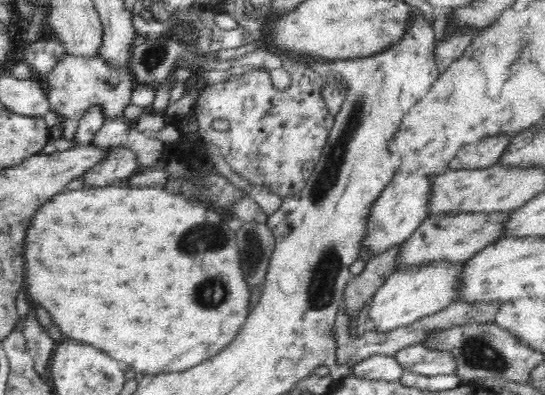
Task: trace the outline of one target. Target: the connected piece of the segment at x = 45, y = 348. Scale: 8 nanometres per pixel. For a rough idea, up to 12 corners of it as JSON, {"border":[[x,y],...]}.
{"border":[[32,311],[20,319],[26,348],[41,376],[56,343]]}

